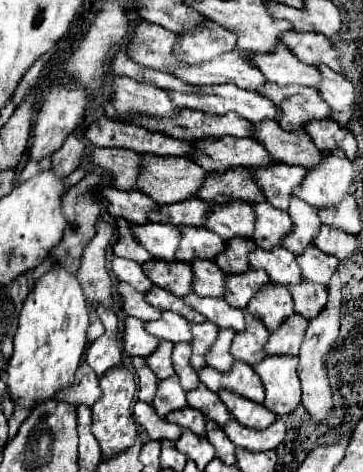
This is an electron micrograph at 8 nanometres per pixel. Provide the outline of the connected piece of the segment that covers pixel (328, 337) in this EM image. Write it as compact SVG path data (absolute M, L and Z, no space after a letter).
M333 275L333 279L327 285L329 291L329 303L325 305L325 311L321 311L321 315L309 319L309 327L305 333L305 339L301 343L301 351L299 351L299 379L301 379L301 387L303 387L303 405L307 407L307 411L311 413L311 417L315 421L323 421L329 413L331 413L331 405L333 405L333 393L329 387L329 379L327 379L327 371L325 371L325 355L329 353L331 345L335 343L337 335L339 335L339 309L341 309L341 281L339 275Z

